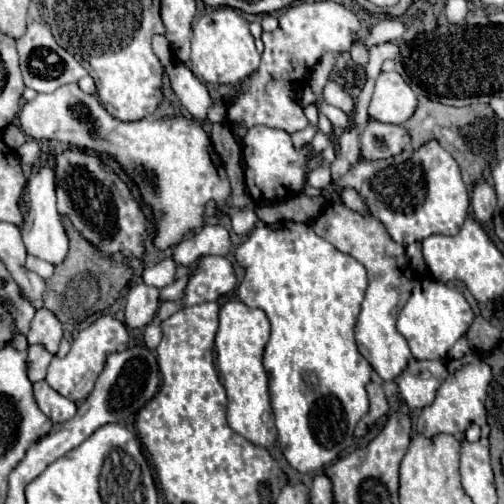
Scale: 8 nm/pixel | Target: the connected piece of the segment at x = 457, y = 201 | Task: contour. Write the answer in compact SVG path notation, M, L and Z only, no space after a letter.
M430 140L412 152L404 150L394 158L374 162L360 160L338 180L338 186L342 190L356 190L370 214L376 216L394 242L404 248L422 242L432 234L458 234L470 206L468 190L462 182L456 160L436 140Z

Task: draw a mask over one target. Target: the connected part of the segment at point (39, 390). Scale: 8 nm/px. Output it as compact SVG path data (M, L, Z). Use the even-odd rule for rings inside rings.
M40 380L40 382L34 382L34 398L36 398L36 404L38 408L54 422L54 424L60 424L60 422L66 422L70 420L74 414L76 414L76 404L64 396L60 396L58 392L50 390L50 386Z

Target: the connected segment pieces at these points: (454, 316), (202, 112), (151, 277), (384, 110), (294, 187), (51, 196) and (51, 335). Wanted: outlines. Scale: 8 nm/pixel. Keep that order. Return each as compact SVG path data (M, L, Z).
M422 278L412 290L410 300L398 314L396 328L406 338L412 356L418 360L434 360L444 358L450 348L468 332L468 328L474 322L474 314L466 298L462 296L460 288L446 286L444 282Z
M182 62L168 64L166 74L170 78L174 94L180 98L184 108L192 114L192 118L202 122L206 118L208 106L212 102L206 86Z
M166 258L158 264L154 264L152 268L144 270L142 272L142 280L150 286L156 286L156 288L164 288L168 284L174 282L174 272L176 272L176 266L172 262L172 258Z
M382 72L376 80L368 114L386 124L404 124L416 110L416 94L398 72Z
M254 126L242 140L242 154L244 154L244 180L248 194L260 206L272 206L290 196L302 192L306 176L322 164L322 154L314 152L312 144L296 148L292 138L284 130L268 128L268 126Z
M48 162L44 164L30 180L28 180L28 192L30 192L30 200L28 200L28 220L24 220L22 226L22 236L24 236L24 246L28 250L28 254L42 258L50 264L60 264L68 252L68 238L62 226L62 218L58 214L56 208L56 174L54 174L54 164Z
M42 308L36 312L36 316L32 320L32 328L26 338L28 338L28 344L44 344L48 352L56 354L62 334L64 334L62 322L58 322L58 318L54 318L54 314L50 314L50 310Z

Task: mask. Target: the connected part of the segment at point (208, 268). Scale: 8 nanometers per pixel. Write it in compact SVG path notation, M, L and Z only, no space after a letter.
M202 256L190 272L184 296L176 302L164 302L160 306L154 322L146 326L146 346L156 348L160 342L160 322L184 306L194 306L208 300L218 300L220 296L232 292L236 286L236 274L232 264L224 256Z

